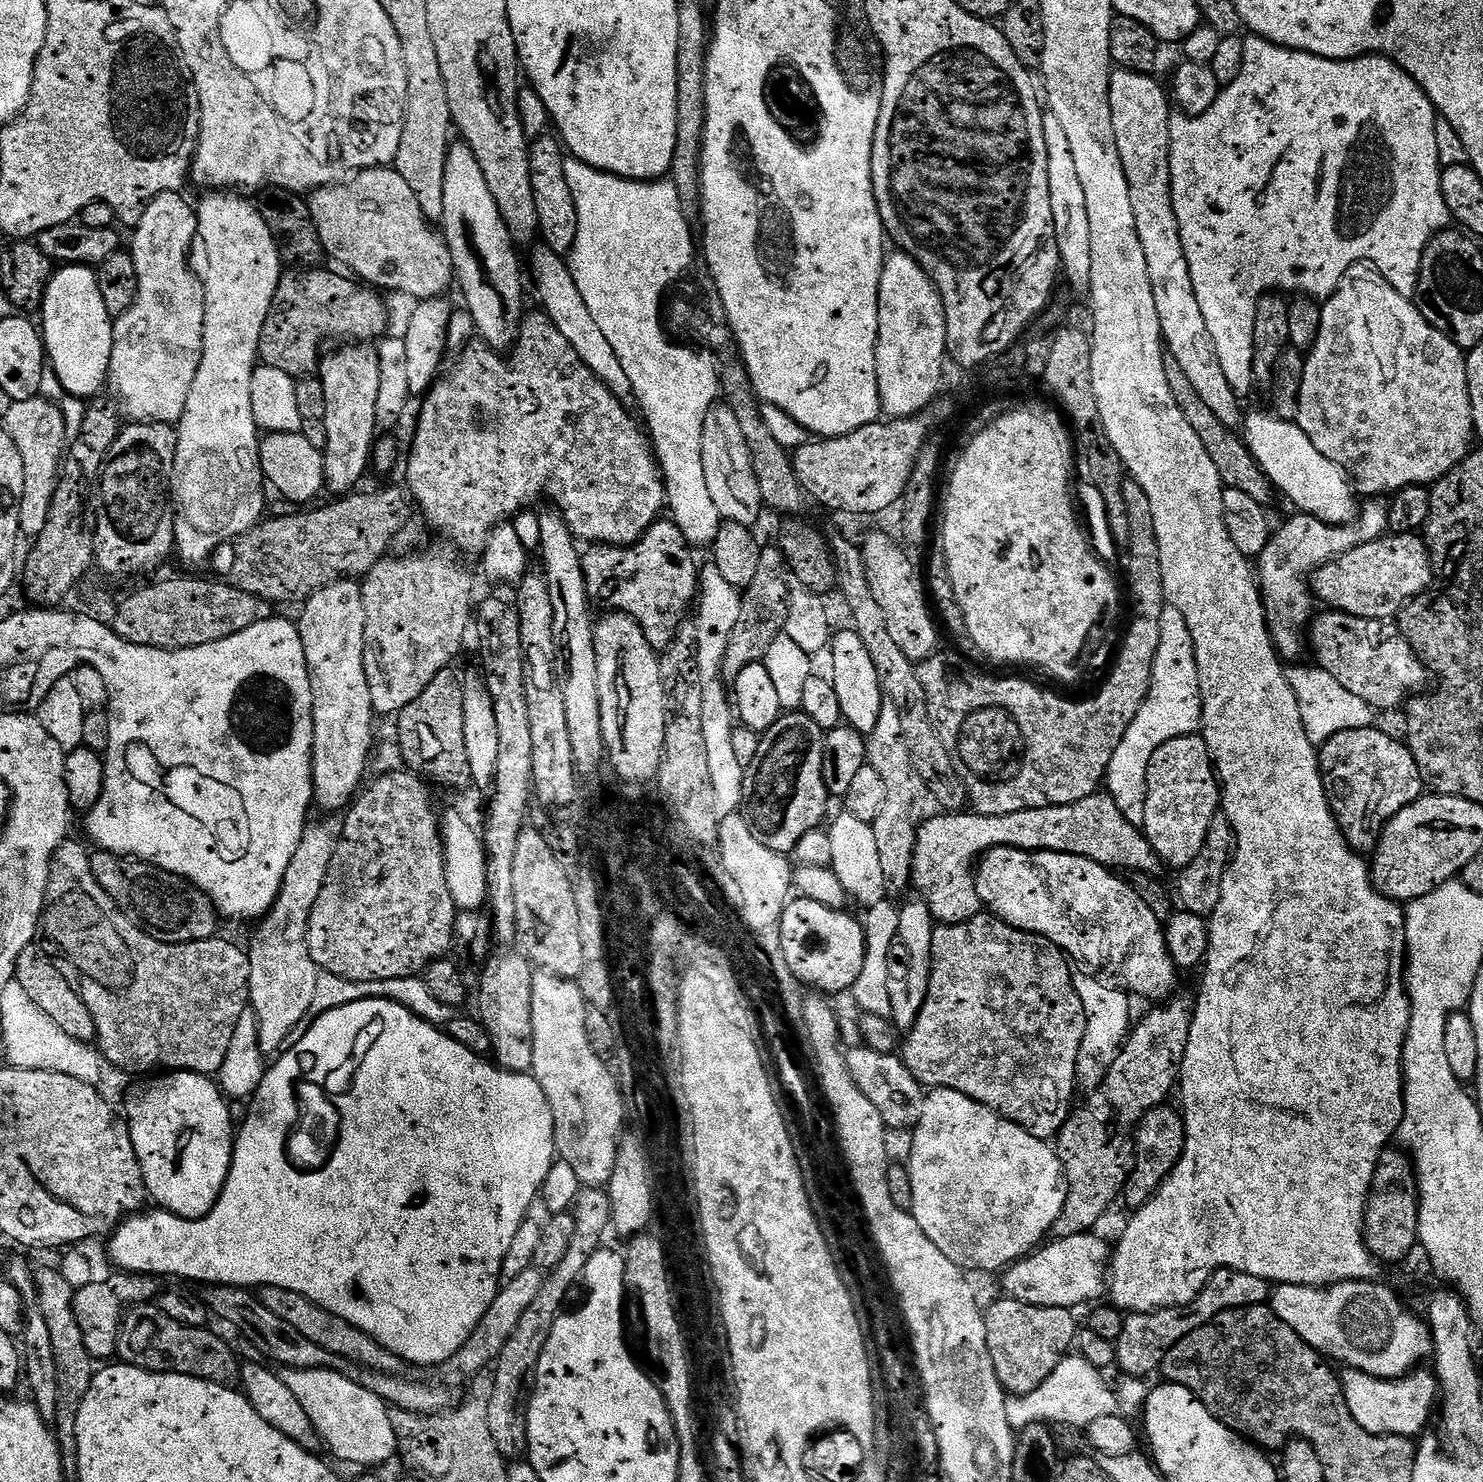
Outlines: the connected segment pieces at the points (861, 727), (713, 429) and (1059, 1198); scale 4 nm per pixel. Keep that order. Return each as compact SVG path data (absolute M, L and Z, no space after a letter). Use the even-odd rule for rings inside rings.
M855 630L837 631L830 641L831 652L830 679L838 694L838 702L842 706L843 723L855 732L870 734L878 726L880 711L883 710L886 703L884 685L874 666L874 658L870 658L870 650L866 650L862 638Z
M713 406L708 412L702 438L702 468L706 470L706 486L710 489L710 498L714 498L714 506L718 506L721 521L756 526L765 502L762 490L758 490L746 434L742 434L742 426L730 407Z
M934 1088L925 1095L921 1120L910 1137L912 1153L908 1156L906 1184L912 1190L912 1217L926 1238L930 1238L954 1266L968 1274L999 1273L1045 1243L1062 1214L1068 1193L1062 1183L1064 1166L1049 1141L1034 1138L1022 1130L1022 1126L949 1088Z

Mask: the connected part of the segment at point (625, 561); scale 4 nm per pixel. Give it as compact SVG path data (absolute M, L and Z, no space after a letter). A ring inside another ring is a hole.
M661 518L648 527L648 533L636 544L617 546L615 544L592 544L589 552L580 557L586 578L588 598L593 605L605 604L605 609L625 612L634 617L642 626L650 646L657 650L671 648L673 640L685 627L684 619L688 616L688 607L693 607L698 596L698 563L692 557L693 545L682 534L682 530L671 518Z

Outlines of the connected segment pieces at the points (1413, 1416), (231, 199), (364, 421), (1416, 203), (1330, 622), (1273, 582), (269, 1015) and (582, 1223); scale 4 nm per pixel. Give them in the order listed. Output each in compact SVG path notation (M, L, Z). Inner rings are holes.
M1345 1371L1342 1376L1342 1395L1349 1415L1362 1430L1372 1436L1406 1436L1416 1438L1420 1427L1428 1420L1428 1411L1438 1400L1435 1375L1405 1374L1398 1380L1379 1380L1365 1372Z
M212 190L196 208L198 230L190 257L206 294L204 353L198 366L194 386L186 404L184 417L178 422L178 450L172 485L176 505L175 551L188 564L204 564L224 544L231 544L265 519L264 488L266 481L260 465L262 429L256 424L252 401L252 379L260 360L262 330L272 312L276 291L282 283L280 251L262 218L259 207L240 194Z
M345 343L337 352L329 351L321 359L318 379L326 392L326 432L328 442L322 449L324 453L324 483L327 491L348 494L361 487L360 479L367 474L373 463L372 450L376 447L376 414L380 407L380 362L377 349L371 343Z
M1249 35L1244 43L1244 61L1241 66L1241 73L1238 78L1230 82L1221 91L1220 96L1210 106L1210 110L1206 110L1201 116L1189 116L1187 114L1176 114L1169 119L1168 122L1168 169L1170 170L1170 178L1172 179L1172 209L1176 215L1178 230L1182 242L1182 250L1184 258L1188 263L1190 272L1190 282L1193 286L1193 294L1198 300L1198 310L1202 310L1202 318L1206 324L1206 330L1209 337L1212 339L1212 350L1218 358L1218 366L1222 366L1222 374L1226 374L1226 382L1230 382L1230 386L1234 390L1234 394L1241 398L1247 398L1248 395L1254 392L1252 380L1252 356L1255 354L1255 308L1256 302L1265 293L1271 293L1275 290L1280 294L1299 294L1309 297L1317 302L1323 302L1329 296L1333 296L1336 292L1336 287L1340 284L1340 277L1353 266L1368 265L1376 269L1378 272L1383 272L1386 282L1390 282L1390 286L1394 286L1394 290L1398 290L1398 294L1412 298L1417 295L1420 287L1420 267L1422 266L1422 258L1424 252L1428 248L1429 242L1437 232L1445 231L1449 227L1450 217L1448 207L1446 206L1446 198L1442 198L1442 182L1440 181L1440 173L1442 165L1438 158L1438 142L1434 139L1434 130L1436 129L1436 121L1438 113L1436 107L1430 102L1430 98L1422 90L1422 86L1418 86L1418 82L1414 82L1414 78L1410 78L1410 74L1406 74L1406 70L1399 68L1393 60L1386 56L1358 56L1353 60L1331 60L1330 58L1322 58L1315 56L1309 52L1299 52L1293 48L1283 48L1274 42L1264 40L1260 36Z
M1324 610L1317 615L1310 624L1310 652L1316 655L1315 663L1330 674L1350 694L1362 698L1367 702L1369 709L1396 708L1405 703L1413 694L1425 691L1424 683L1430 680L1430 673L1418 657L1412 653L1412 647L1406 642L1395 627L1385 626L1379 620L1363 620L1357 616L1351 616L1345 612Z
M1296 514L1293 520L1288 520L1280 529L1271 533L1267 546L1260 551L1258 557L1258 587L1264 601L1264 619L1268 621L1268 633L1272 635L1272 646L1277 656L1285 661L1292 660L1300 651L1306 648L1306 629L1313 619L1312 604L1314 597L1310 587L1310 575L1322 563L1320 556L1320 531L1322 525L1314 516Z
M309 823L302 842L298 842L298 854L290 860L280 894L268 915L259 921L260 929L252 936L252 948L247 949L250 1008L256 1013L260 1050L265 1057L275 1057L289 1043L288 1035L305 1023L304 1015L311 1013L321 969L317 968L308 949L308 923L314 902L318 902L318 894L322 894L337 843L337 825L335 828L332 824Z
M581 1187L574 1205L574 1215L576 1218L574 1242L570 1242L570 1250L566 1250L566 1258L562 1258L562 1262L558 1262L558 1266L551 1269L538 1298L528 1308L528 1312L522 1316L518 1330L514 1332L510 1342L506 1342L506 1346L494 1361L494 1369L496 1368L494 1394L490 1398L488 1421L490 1422L490 1434L494 1434L494 1442L504 1455L505 1461L508 1462L519 1461L527 1453L530 1393L536 1383L538 1362L546 1350L546 1342L561 1315L560 1307L563 1306L568 1291L575 1284L581 1283L590 1258L601 1251L600 1239L603 1238L604 1231L609 1231L612 1222L612 1203L607 1191L604 1188Z

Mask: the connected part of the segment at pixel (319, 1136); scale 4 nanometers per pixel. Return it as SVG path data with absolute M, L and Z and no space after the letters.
M359 1000L358 1002L350 1002L346 1006L338 1006L329 1012L323 1012L311 1022L313 1023L312 1025L309 1023L303 1029L303 1032L305 1031L304 1037L296 1045L293 1043L275 1061L277 1064L273 1068L271 1065L265 1071L264 1081L260 1083L260 1088L251 1101L251 1104L253 1103L252 1113L245 1118L244 1125L241 1128L239 1125L238 1135L235 1137L232 1150L232 1169L228 1171L228 1180L224 1183L224 1193L220 1196L220 1200L212 1208L212 1211L200 1220L187 1220L181 1216L176 1216L172 1212L163 1210L155 1210L156 1212L144 1210L139 1214L133 1214L127 1217L115 1232L111 1233L110 1239L107 1241L107 1243L109 1242L108 1256L120 1267L117 1269L124 1274L139 1274L157 1278L177 1276L180 1279L177 1281L192 1282L188 1280L197 1280L200 1286L225 1284L231 1288L246 1288L249 1290L278 1286L282 1290L294 1290L294 1294L302 1294L306 1298L310 1298L310 1302L314 1302L322 1310L326 1310L330 1314L338 1314L338 1318L346 1318L346 1322L350 1322L350 1326L358 1326L358 1330L370 1334L370 1338L374 1338L383 1348L393 1352L405 1365L444 1364L447 1360L454 1359L459 1352L461 1355L467 1349L469 1338L472 1337L474 1330L484 1320L484 1316L490 1310L496 1295L500 1293L504 1259L510 1250L510 1244L514 1242L514 1236L518 1234L518 1228L522 1226L522 1222L529 1219L531 1212L528 1211L531 1210L532 1203L535 1200L537 1202L538 1197L541 1195L541 1188L546 1182L547 1174L549 1174L552 1165L558 1160L556 1123L554 1122L552 1107L535 1076L523 1072L508 1072L505 1068L493 1063L491 1059L482 1057L477 1052L471 1052L469 1048L462 1046L452 1036L449 1036L447 1031L441 1030L437 1025L429 1024L428 1021L420 1016L414 1015L404 1004L395 1004L392 1000Z

